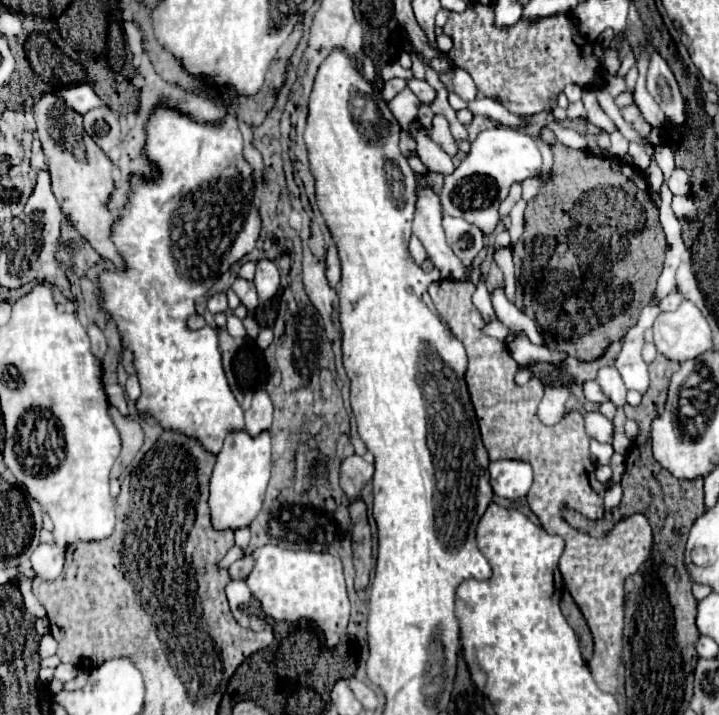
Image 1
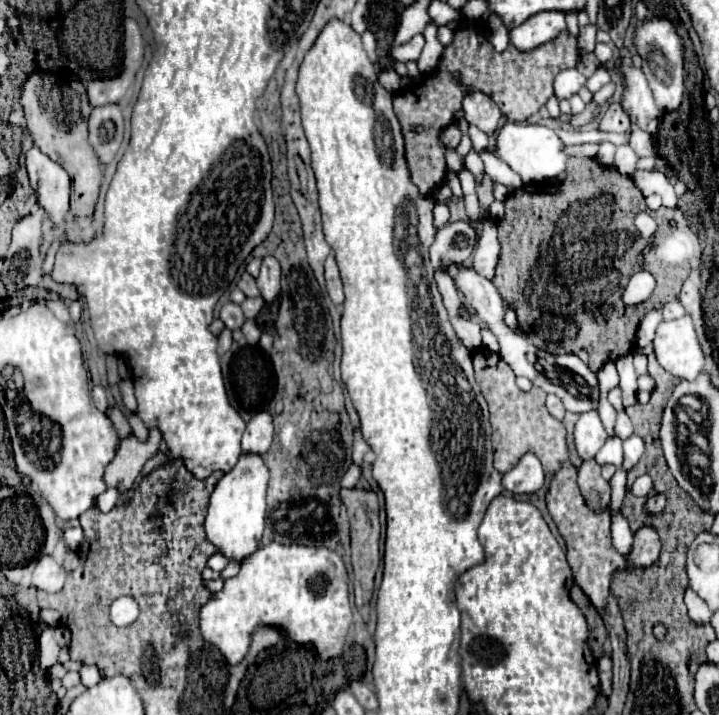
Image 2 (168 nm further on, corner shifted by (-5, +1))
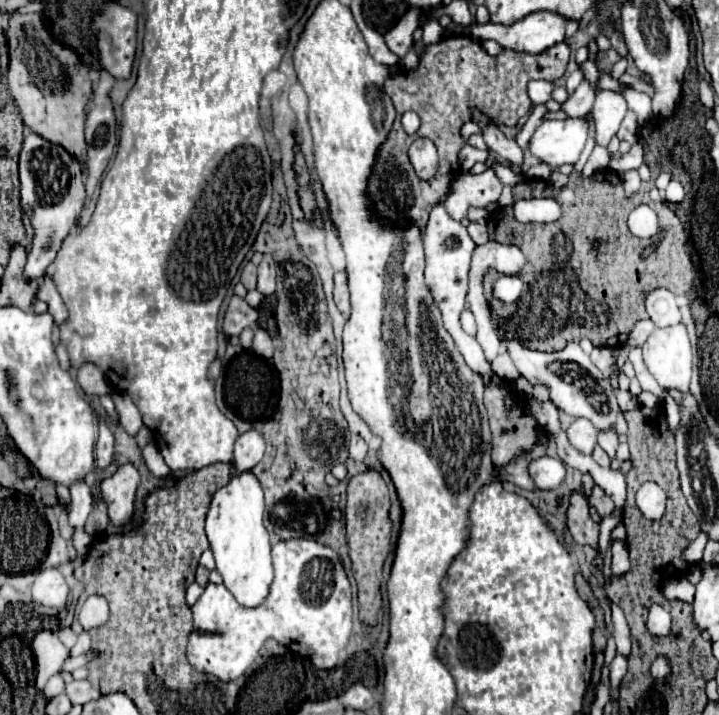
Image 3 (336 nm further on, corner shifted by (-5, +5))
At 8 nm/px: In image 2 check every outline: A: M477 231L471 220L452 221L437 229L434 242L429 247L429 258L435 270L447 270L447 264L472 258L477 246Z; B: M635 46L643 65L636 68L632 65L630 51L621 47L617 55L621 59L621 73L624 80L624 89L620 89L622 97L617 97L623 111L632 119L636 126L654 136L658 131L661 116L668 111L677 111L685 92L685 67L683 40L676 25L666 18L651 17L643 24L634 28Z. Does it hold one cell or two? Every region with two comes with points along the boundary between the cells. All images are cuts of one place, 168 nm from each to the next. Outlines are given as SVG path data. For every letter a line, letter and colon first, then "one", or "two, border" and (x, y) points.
A: one
B: two, border (641, 68), (654, 102), (662, 114)

